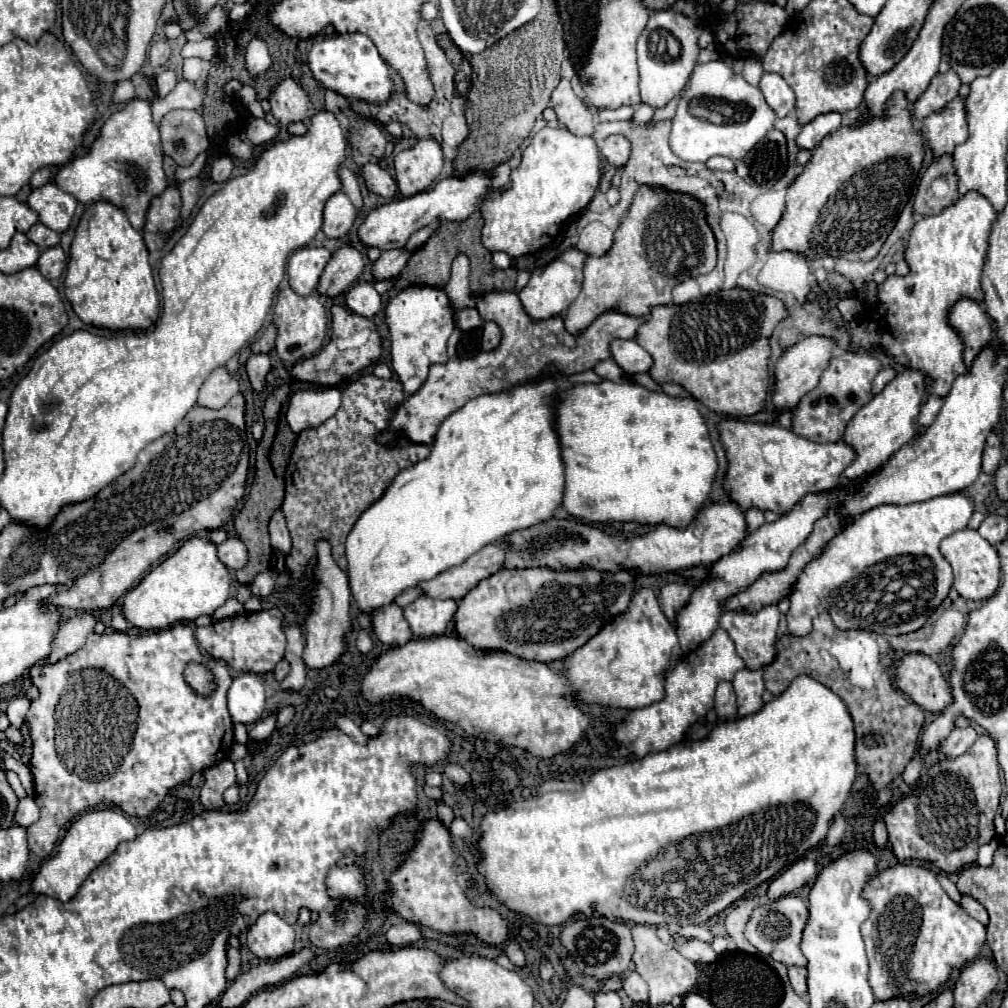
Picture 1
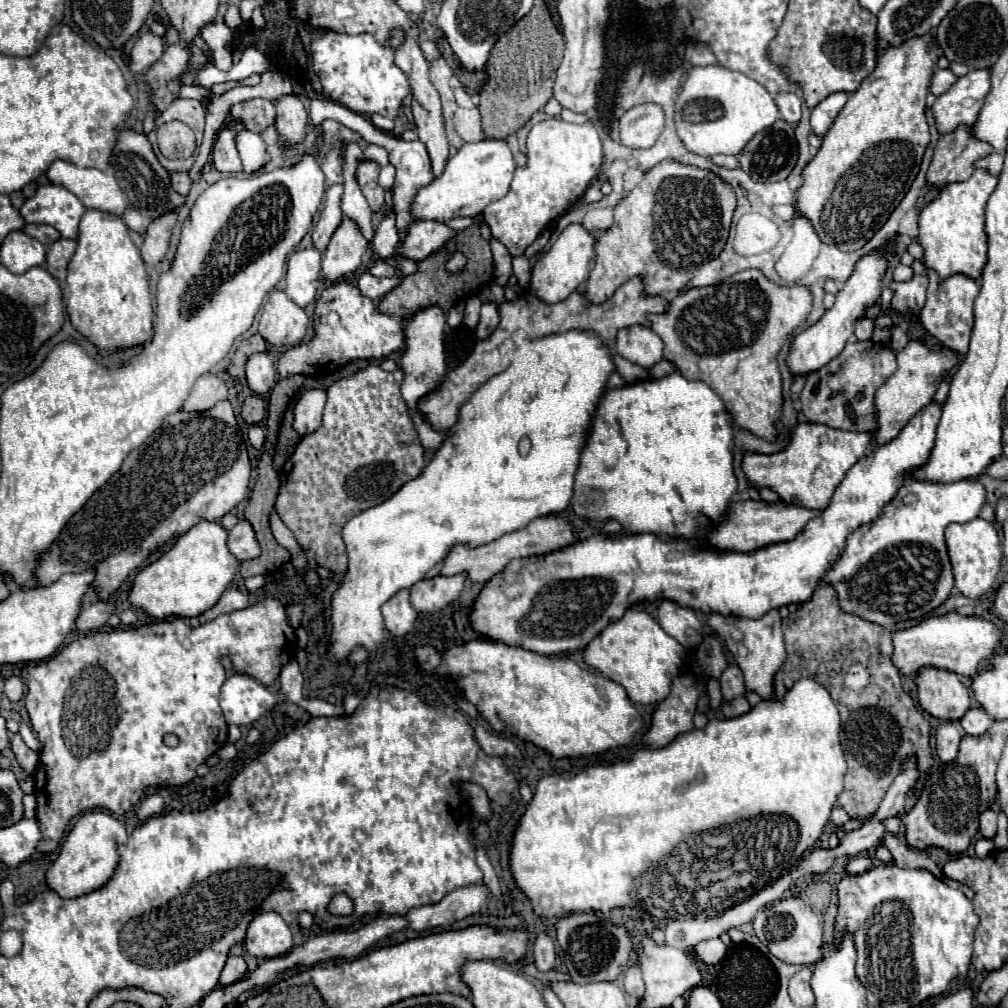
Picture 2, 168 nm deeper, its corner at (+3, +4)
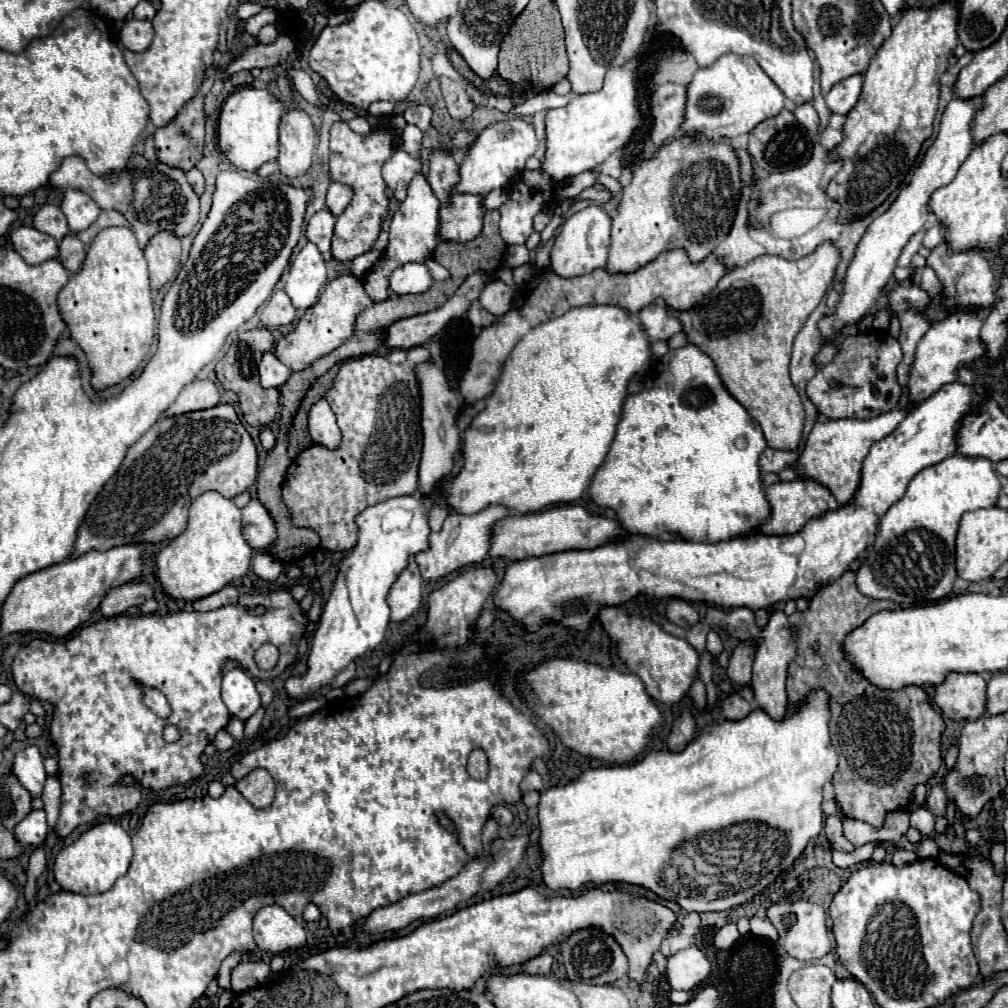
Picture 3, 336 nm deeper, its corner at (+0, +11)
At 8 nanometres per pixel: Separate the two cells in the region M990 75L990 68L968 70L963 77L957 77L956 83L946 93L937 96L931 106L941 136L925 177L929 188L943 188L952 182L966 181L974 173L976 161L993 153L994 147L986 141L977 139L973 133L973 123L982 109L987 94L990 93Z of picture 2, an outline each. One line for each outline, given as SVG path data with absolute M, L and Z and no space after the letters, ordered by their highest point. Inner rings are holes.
M990 68L968 70L931 106L940 134L951 133L958 125L973 125L991 89Z
M961 124L951 133L941 134L925 177L928 187L943 188L952 182L966 181L974 173L976 161L993 151L992 145L974 136L973 125Z

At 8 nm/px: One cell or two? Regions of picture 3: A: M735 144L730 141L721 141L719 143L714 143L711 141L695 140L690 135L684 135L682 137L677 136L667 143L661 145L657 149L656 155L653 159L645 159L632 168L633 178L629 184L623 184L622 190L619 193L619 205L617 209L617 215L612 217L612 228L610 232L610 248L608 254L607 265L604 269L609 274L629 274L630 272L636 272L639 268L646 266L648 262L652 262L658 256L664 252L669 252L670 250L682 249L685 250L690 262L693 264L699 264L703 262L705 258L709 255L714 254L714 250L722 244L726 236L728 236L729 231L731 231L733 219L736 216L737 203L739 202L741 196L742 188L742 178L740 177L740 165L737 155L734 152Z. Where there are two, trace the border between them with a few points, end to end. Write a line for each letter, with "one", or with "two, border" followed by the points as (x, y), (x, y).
A: one

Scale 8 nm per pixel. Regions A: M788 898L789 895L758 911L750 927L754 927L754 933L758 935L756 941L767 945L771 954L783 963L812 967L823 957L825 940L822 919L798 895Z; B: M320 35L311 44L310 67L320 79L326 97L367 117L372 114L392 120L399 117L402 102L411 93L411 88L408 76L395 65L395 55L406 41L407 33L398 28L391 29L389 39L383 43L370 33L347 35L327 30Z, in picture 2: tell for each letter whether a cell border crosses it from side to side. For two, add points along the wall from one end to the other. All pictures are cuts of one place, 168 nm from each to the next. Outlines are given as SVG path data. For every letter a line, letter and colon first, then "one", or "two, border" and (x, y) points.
A: one
B: one

